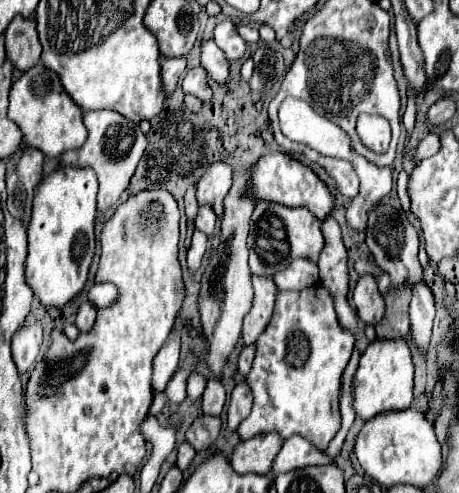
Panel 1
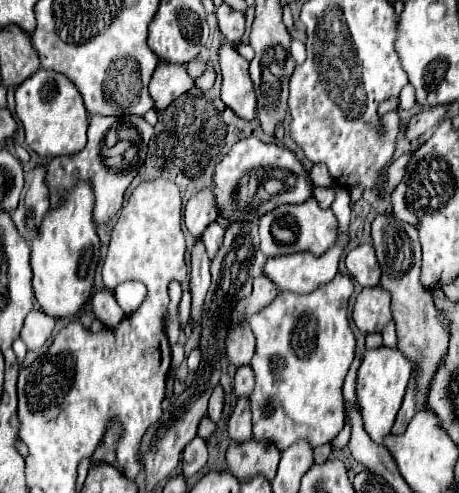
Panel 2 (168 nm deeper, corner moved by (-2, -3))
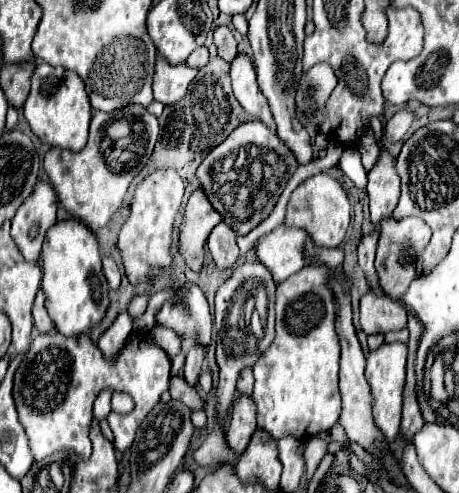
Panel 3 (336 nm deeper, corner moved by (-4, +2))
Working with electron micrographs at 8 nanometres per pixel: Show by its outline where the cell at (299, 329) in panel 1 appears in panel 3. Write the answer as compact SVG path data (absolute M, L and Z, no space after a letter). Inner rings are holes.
M313 264L291 276L289 280L277 284L275 294L275 338L271 346L259 356L253 366L255 372L255 388L251 398L257 404L257 428L271 434L275 440L283 436L293 436L297 440L317 436L319 432L327 432L337 424L341 414L341 398L339 398L339 338L335 332L337 320L337 300L339 294L335 284L343 288L343 292L351 292L351 278L343 274L333 274L323 264Z

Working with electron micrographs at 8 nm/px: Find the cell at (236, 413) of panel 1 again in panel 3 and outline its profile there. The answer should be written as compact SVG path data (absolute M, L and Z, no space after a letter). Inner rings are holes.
M239 394L233 402L231 424L227 430L227 444L237 454L241 454L247 448L247 444L255 432L255 420L257 420L257 410L255 410L253 398Z

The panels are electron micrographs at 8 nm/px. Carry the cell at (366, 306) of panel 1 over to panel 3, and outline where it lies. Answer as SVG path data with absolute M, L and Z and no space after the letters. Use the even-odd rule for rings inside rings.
M367 292L361 302L361 328L365 334L385 334L389 330L401 330L407 324L407 312L399 302L379 294Z

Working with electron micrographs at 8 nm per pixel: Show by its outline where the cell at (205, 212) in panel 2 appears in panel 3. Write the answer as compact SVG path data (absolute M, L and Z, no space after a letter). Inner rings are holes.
M197 188L185 206L185 218L181 226L181 252L187 266L193 272L201 270L203 264L203 246L209 236L209 230L221 222L219 212L211 206L201 188Z

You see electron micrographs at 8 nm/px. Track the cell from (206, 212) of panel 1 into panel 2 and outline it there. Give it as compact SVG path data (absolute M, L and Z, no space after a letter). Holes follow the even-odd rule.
M211 223L211 225L205 229L201 241L203 241L205 249L207 249L209 259L215 259L219 247L221 247L221 243L223 243L223 235L225 235L225 229L223 229L219 223Z

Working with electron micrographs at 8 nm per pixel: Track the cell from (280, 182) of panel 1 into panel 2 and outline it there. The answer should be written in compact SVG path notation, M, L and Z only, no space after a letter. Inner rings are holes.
M247 137L247 139L241 139L237 141L229 153L225 155L225 159L221 159L215 167L215 173L213 173L213 195L215 195L215 203L217 203L217 209L219 213L229 221L229 223L245 223L245 221L257 221L259 217L263 217L265 213L273 211L275 207L279 207L281 203L303 203L305 199L309 199L313 195L311 191L311 183L307 179L307 171L305 167L301 165L301 161L295 157L293 151L281 147L281 145L275 145L275 143L263 143L261 139L257 137ZM255 169L267 169L267 171L279 171L285 169L285 171L291 171L295 175L295 187L283 187L281 191L273 191L273 195L269 197L269 201L253 201L251 205L247 207L239 207L237 205L237 187L239 187L239 179L243 175L249 175L251 171Z

